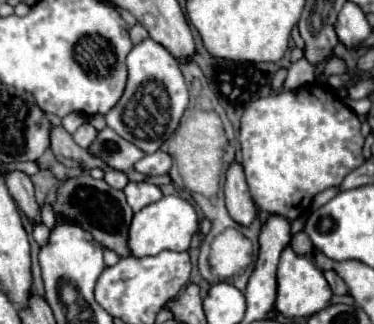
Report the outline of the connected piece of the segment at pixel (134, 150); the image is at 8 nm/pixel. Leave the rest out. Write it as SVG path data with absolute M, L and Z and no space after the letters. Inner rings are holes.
M104 127L94 143L88 147L88 153L102 159L112 169L130 171L136 161L144 157L144 153L138 147L132 147L132 143L120 139L110 127Z

